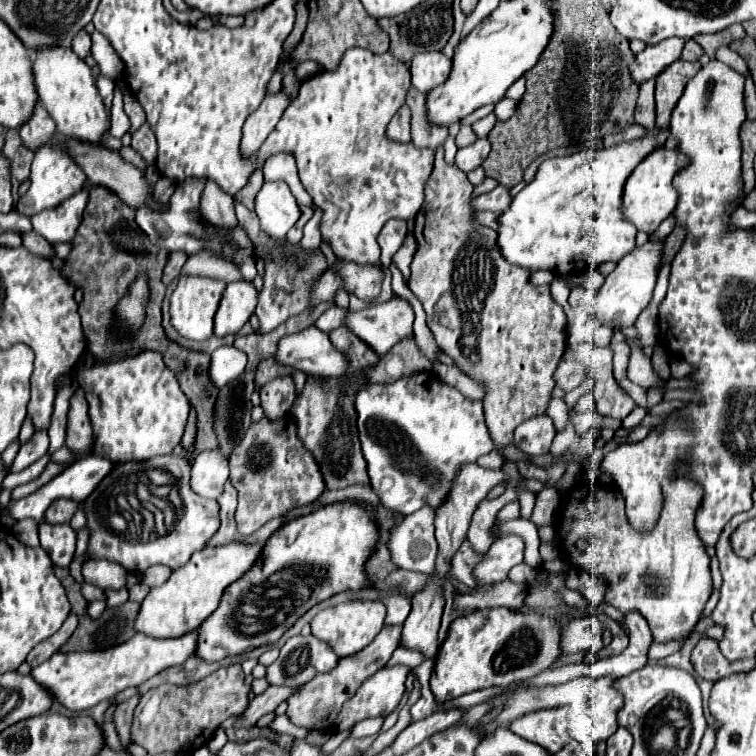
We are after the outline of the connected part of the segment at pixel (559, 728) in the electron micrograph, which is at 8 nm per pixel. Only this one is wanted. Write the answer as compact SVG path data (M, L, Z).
M562 708L538 710L526 714L510 724L510 730L520 738L546 748L556 754L568 744L568 726L562 720Z

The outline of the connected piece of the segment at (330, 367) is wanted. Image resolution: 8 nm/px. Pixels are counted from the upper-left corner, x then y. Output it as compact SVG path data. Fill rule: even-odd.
M310 326L302 332L284 336L278 342L274 360L280 366L292 366L306 374L342 376L348 368L348 360L330 344L328 334Z

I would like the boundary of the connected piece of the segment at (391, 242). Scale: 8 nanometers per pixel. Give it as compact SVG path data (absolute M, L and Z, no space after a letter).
M390 220L382 228L378 242L380 242L380 248L382 248L382 266L384 268L388 268L388 264L392 262L392 256L402 246L404 238L406 238L406 222L404 220Z

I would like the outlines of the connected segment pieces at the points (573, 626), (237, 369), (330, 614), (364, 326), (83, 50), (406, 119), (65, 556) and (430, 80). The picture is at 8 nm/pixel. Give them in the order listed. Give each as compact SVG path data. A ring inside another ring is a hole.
M596 614L574 618L562 630L562 650L564 654L586 652L592 648L592 654L598 654L604 648L602 642L602 624Z
M222 346L212 354L212 366L210 376L214 386L222 388L224 384L230 384L242 376L246 368L246 354L236 350L234 346Z
M344 602L334 608L322 610L310 622L310 628L318 640L330 644L330 648L334 650L334 654L338 654L338 658L346 658L360 652L376 638L376 634L384 626L384 618L386 618L386 606L382 602Z
M398 296L360 312L348 312L344 318L344 326L354 336L362 338L362 342L370 344L378 356L390 352L402 338L412 336L412 322L412 306Z
M82 30L76 38L74 38L74 44L72 44L74 52L84 60L86 56L90 56L90 48L92 48L92 42L90 42L90 34L86 30Z
M402 106L398 114L390 120L386 128L386 136L396 142L410 142L410 110L408 106Z
M42 522L40 524L40 546L46 550L54 566L68 568L68 564L74 558L76 548L76 532L70 524L52 526Z
M420 52L414 56L410 66L412 86L418 92L428 94L430 90L446 82L450 70L452 70L452 60L446 58L442 52Z

